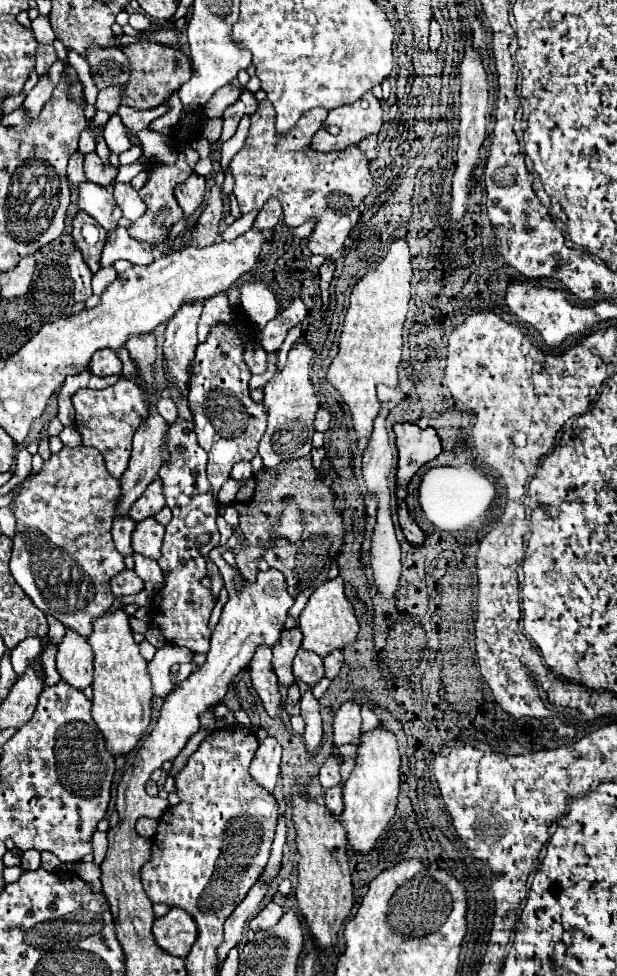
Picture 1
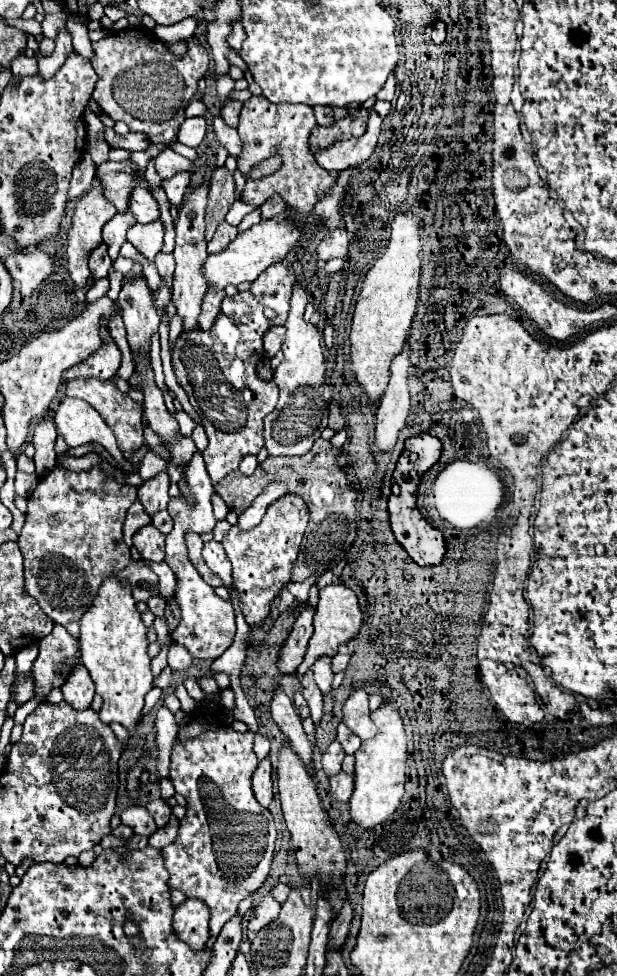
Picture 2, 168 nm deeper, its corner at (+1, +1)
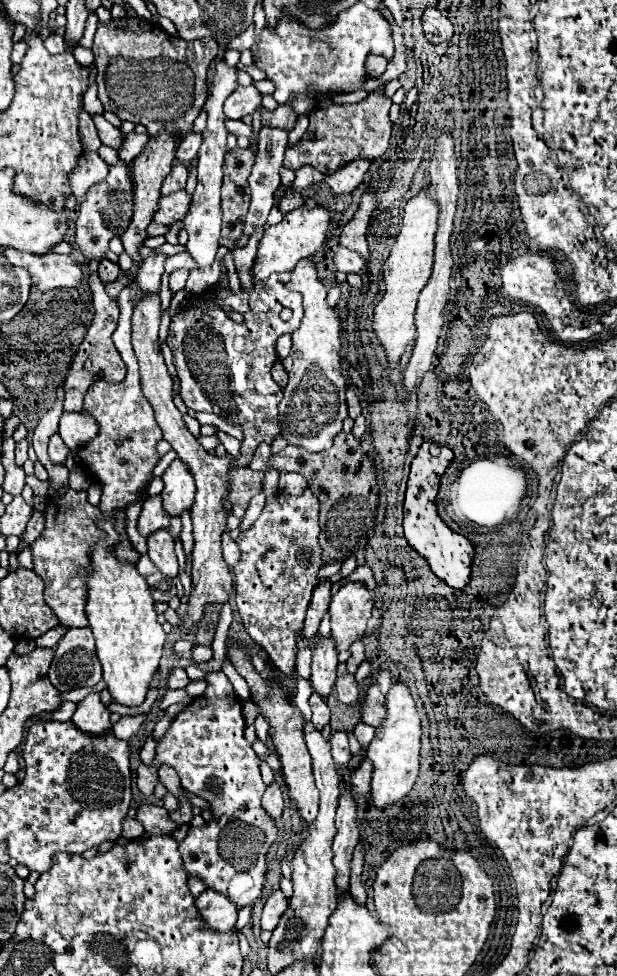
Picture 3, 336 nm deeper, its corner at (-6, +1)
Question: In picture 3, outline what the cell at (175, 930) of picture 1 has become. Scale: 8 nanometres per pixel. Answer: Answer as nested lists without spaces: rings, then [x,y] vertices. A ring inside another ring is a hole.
[[[205,890],[197,900],[195,906],[199,910],[199,918],[205,922],[205,926],[213,928],[215,932],[229,932],[237,922],[237,908],[227,900],[227,896]]]

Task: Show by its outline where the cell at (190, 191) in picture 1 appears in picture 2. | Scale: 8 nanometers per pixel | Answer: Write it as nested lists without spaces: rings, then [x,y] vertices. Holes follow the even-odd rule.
[[[178,172],[174,178],[162,182],[162,188],[164,188],[170,204],[174,204],[174,206],[182,204],[182,198],[184,198],[184,192],[188,188],[188,182],[190,182],[190,174],[188,172]]]

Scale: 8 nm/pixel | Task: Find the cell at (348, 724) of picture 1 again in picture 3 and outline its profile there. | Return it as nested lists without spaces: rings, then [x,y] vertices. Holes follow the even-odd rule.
[[[371,684],[367,690],[367,698],[361,706],[361,720],[369,726],[379,726],[381,720],[385,718],[385,696],[381,694],[377,684]]]

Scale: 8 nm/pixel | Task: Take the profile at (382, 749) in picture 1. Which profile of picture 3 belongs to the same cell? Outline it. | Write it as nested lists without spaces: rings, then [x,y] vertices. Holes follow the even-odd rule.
[[[395,682],[387,694],[387,716],[381,728],[375,730],[375,738],[367,746],[367,758],[373,762],[371,778],[371,802],[375,808],[385,810],[395,802],[403,800],[415,784],[419,772],[419,742],[421,742],[421,722],[415,710],[409,688],[403,682]]]

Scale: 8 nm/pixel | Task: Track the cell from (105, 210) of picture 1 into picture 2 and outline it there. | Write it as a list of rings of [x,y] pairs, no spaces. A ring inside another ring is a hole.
[[[126,212],[126,214],[116,214],[106,226],[104,226],[104,232],[102,232],[102,238],[104,238],[104,244],[108,246],[108,254],[112,260],[116,260],[118,252],[120,252],[120,246],[126,242],[126,232],[128,228],[132,228],[136,224],[136,218]]]

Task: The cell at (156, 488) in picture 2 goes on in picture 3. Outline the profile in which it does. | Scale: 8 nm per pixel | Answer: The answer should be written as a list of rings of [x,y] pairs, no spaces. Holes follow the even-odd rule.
[[[175,458],[171,462],[171,466],[163,472],[161,478],[165,484],[165,488],[161,492],[163,508],[171,516],[177,516],[177,514],[181,514],[181,510],[191,508],[193,494],[195,494],[195,482],[191,478],[191,472],[179,458]]]

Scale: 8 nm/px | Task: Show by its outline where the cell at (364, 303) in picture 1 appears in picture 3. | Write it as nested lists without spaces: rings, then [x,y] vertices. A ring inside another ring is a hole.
[[[425,194],[413,196],[405,204],[403,224],[407,224],[407,228],[401,228],[401,232],[397,234],[397,238],[393,242],[389,258],[383,264],[385,292],[373,310],[373,332],[375,332],[377,340],[381,342],[385,354],[387,354],[387,362],[391,366],[399,366],[401,356],[405,354],[407,346],[415,338],[413,314],[415,314],[415,306],[417,306],[417,296],[431,276],[433,236],[437,230],[437,214],[439,214],[437,204],[429,196],[425,196]]]

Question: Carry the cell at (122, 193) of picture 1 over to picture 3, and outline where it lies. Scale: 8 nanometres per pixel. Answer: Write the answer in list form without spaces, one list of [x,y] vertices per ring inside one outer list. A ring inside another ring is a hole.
[[[183,190],[183,192],[175,192],[171,196],[161,196],[159,200],[159,210],[153,216],[153,222],[157,224],[173,224],[177,220],[183,220],[183,216],[187,214],[191,204],[191,196]]]

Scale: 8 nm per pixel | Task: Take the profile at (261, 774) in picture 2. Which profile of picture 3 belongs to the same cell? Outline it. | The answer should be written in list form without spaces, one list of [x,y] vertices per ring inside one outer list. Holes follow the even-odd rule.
[[[277,782],[267,786],[267,790],[263,794],[263,808],[273,818],[281,816],[281,812],[283,812],[283,796],[281,796],[281,788],[279,788]]]

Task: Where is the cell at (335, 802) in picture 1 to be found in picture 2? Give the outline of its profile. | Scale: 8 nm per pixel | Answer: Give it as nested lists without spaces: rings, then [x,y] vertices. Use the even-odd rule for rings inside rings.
[[[338,772],[336,776],[330,778],[330,794],[336,796],[338,800],[342,800],[342,802],[350,800],[352,788],[354,788],[354,774]]]

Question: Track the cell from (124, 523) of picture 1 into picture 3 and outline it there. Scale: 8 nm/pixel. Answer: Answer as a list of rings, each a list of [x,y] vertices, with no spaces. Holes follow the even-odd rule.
[[[147,496],[143,502],[141,516],[137,520],[137,530],[141,536],[149,536],[155,530],[169,526],[169,514],[161,506],[161,496]]]

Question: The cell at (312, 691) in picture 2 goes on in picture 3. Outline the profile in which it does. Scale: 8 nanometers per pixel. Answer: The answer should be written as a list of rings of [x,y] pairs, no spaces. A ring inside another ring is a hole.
[[[331,638],[317,644],[313,650],[313,664],[311,664],[311,688],[325,700],[329,698],[333,684],[335,684],[335,672],[337,672],[337,652]]]

